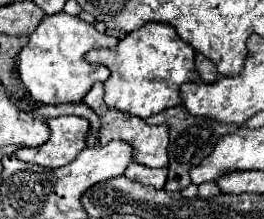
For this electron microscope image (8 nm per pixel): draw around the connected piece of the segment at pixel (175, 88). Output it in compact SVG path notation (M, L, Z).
M146 23L140 29L128 33L112 49L94 49L86 53L86 61L104 65L110 69L110 77L104 81L104 103L122 113L148 119L164 109L180 103L180 85L198 81L194 69L194 51L184 43L176 29L166 23Z

